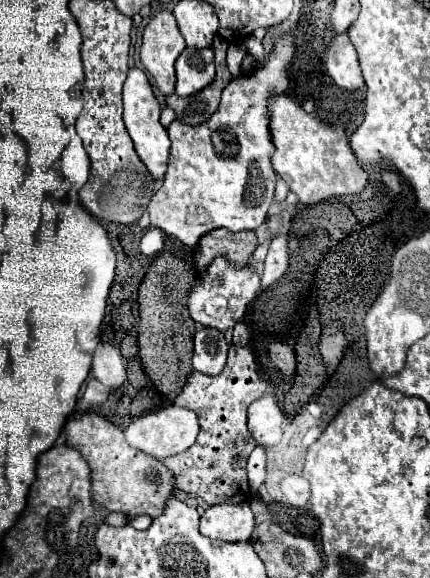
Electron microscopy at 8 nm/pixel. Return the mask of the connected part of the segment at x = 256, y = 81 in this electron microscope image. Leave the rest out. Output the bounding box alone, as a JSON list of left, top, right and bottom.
[149,29,297,249]

